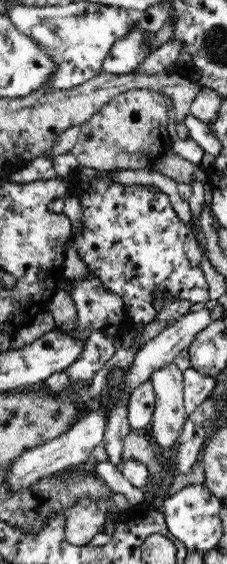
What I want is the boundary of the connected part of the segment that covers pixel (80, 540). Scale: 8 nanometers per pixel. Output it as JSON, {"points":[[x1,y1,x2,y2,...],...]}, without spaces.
{"points":[[83,499,69,509,64,519,67,541,75,547,88,547,96,543,99,532,106,520,106,512,94,501]]}

